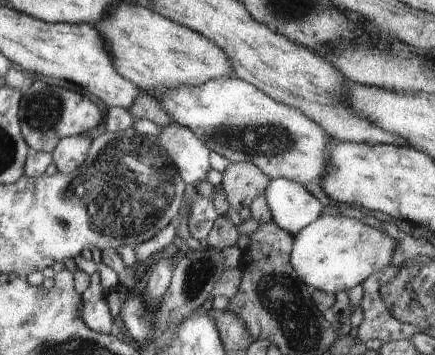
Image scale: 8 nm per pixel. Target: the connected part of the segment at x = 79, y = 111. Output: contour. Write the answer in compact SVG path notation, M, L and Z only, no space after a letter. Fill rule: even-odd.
M37 80L29 90L27 88L29 83L22 90L19 118L21 136L31 151L51 153L59 140L92 130L103 118L101 108L77 92L51 86L43 80Z

